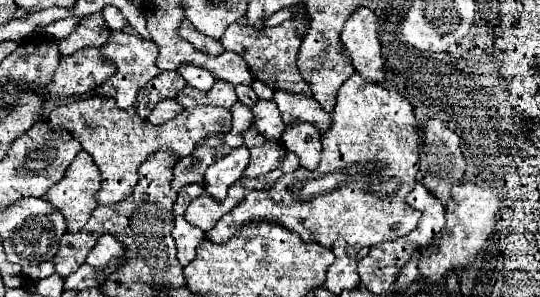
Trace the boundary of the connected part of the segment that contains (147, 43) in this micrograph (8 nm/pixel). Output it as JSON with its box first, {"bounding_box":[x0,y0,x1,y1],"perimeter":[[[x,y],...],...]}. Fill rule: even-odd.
{"bounding_box":[94,30,160,108],"perimeter":[[[114,30],[110,32],[110,38],[106,40],[106,44],[100,48],[102,52],[102,60],[108,60],[110,64],[116,66],[116,72],[102,82],[100,86],[94,88],[96,96],[100,98],[114,98],[116,106],[120,108],[128,108],[134,104],[136,94],[142,86],[146,86],[156,74],[160,74],[160,68],[156,66],[156,58],[158,58],[158,48],[152,40],[146,40],[138,34],[128,34],[124,30]]]}

